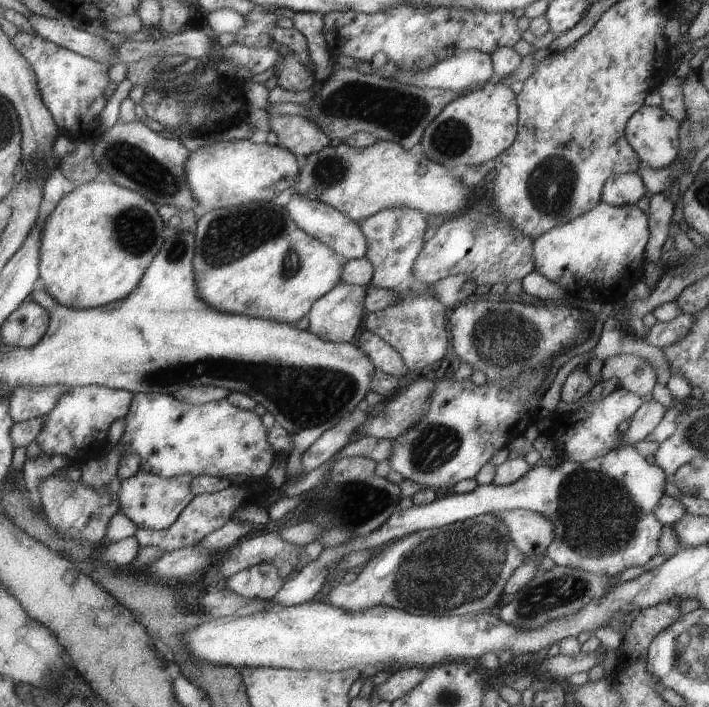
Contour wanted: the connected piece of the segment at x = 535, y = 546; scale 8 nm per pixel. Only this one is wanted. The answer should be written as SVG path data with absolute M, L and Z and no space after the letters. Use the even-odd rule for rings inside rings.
M504 509L495 514L500 522L506 522L510 538L526 559L536 554L546 556L546 550L556 536L549 518L530 509Z

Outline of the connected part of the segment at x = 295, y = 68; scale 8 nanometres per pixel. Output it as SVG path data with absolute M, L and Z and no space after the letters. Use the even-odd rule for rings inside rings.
M285 51L284 57L284 69L280 71L280 76L274 77L272 84L279 85L284 90L292 90L292 92L312 88L317 82L315 74L298 62L292 52Z

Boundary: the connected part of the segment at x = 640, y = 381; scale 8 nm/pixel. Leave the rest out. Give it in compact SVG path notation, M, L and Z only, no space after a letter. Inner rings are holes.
M636 354L614 355L603 362L601 369L603 380L618 378L620 387L624 387L636 396L651 396L654 386L660 377L650 362Z

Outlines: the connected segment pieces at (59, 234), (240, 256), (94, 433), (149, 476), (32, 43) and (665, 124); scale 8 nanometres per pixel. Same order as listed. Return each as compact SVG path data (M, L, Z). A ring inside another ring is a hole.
M115 182L78 183L76 190L62 196L44 222L39 272L46 291L56 302L73 309L100 308L126 298L138 286L146 268L162 250L165 224L156 204L133 190Z
M252 201L245 202L241 205L232 205L229 207L222 207L219 209L212 209L205 212L205 214L197 221L197 228L194 232L195 236L195 250L194 253L194 270L196 270L196 286L198 286L198 294L200 298L210 304L216 310L222 310L228 314L240 314L244 316L256 316L256 318L268 318L268 320L276 320L276 322L296 323L303 316L306 316L312 305L321 296L324 296L329 290L340 283L340 274L342 274L342 266L344 266L345 259L336 254L332 248L328 248L324 242L320 242L318 238L310 236L308 232L302 230L288 214L288 210L280 204L273 201Z
M100 385L70 387L58 400L58 404L48 411L46 422L38 434L41 452L50 456L60 454L70 458L74 466L84 460L98 459L107 452L108 429L119 418L128 414L134 395L124 389L111 389Z
M139 468L133 476L121 481L118 498L122 504L121 511L134 521L138 529L164 530L170 528L188 503L194 498L190 490L192 474L182 474L172 478L158 476L154 472Z
M21 29L11 39L36 73L44 104L53 116L60 134L68 135L73 141L93 140L97 134L96 122L108 102L104 93L110 83L109 67Z
M644 104L628 119L625 133L630 146L640 160L646 162L650 168L660 170L672 164L679 155L680 125L678 120L674 120L672 116L666 114L666 110L662 106Z

